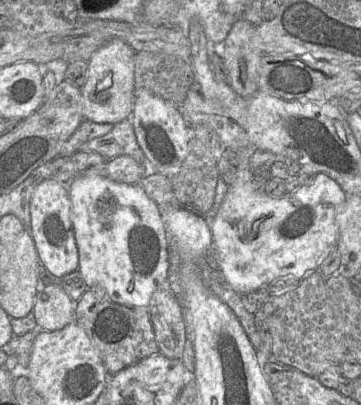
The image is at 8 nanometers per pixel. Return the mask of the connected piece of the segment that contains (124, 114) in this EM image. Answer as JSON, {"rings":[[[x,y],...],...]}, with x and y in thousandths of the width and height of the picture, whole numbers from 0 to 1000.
{"rings":[[[330,94],[296,99],[244,148],[241,198],[224,215],[233,296],[321,306],[357,289],[374,244],[374,123]]]}

